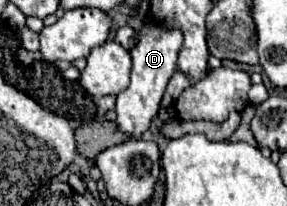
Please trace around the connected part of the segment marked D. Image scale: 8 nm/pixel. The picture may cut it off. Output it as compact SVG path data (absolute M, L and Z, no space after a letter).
M144 25L140 29L140 43L130 51L132 55L132 73L130 73L130 85L118 93L116 101L116 125L118 131L140 139L144 131L150 129L152 119L158 115L160 109L160 99L166 91L166 85L176 71L176 59L178 51L182 47L182 33L178 29L172 31L162 31L158 25Z

